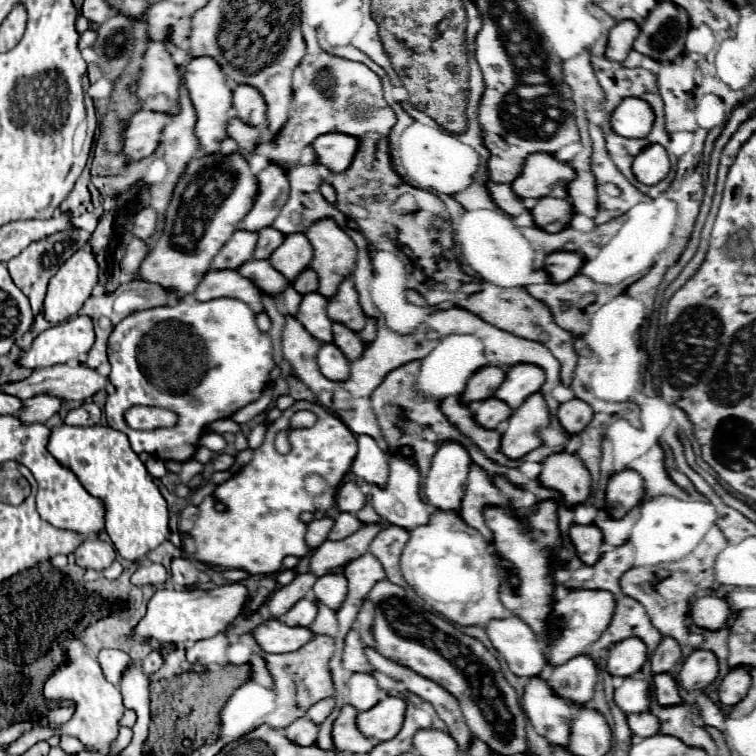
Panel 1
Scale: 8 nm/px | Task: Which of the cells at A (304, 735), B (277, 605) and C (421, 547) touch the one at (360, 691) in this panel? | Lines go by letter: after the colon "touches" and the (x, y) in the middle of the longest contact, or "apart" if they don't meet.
A: apart
B: apart
C: apart

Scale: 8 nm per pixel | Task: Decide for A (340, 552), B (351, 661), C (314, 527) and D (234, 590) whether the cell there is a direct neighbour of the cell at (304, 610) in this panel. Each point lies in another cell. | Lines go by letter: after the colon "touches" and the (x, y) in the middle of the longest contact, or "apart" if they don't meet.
A: apart
B: apart
C: apart
D: apart

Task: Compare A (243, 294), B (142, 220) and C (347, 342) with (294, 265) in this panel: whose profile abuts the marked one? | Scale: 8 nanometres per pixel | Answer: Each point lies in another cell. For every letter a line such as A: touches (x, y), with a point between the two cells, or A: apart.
A: apart
B: apart
C: apart

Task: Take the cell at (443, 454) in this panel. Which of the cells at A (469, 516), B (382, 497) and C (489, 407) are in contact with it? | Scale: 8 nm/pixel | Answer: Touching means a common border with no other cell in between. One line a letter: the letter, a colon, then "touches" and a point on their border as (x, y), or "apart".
A: touches (465, 488)
B: touches (422, 496)
C: apart

